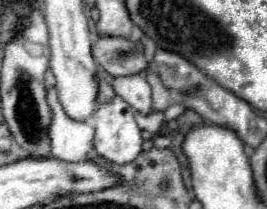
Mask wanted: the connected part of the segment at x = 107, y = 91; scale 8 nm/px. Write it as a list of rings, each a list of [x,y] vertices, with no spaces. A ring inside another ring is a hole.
[[[101,71],[101,73],[99,73],[99,77],[97,77],[97,81],[99,81],[99,101],[101,101],[101,103],[109,101],[109,97],[113,97],[113,95],[115,95],[113,87],[105,83],[105,77],[107,77],[107,73],[103,73],[103,71]]]

